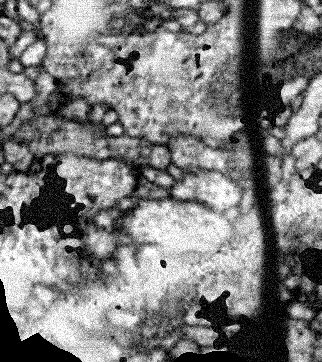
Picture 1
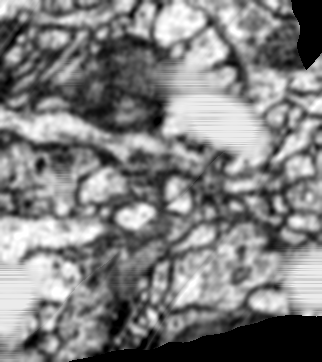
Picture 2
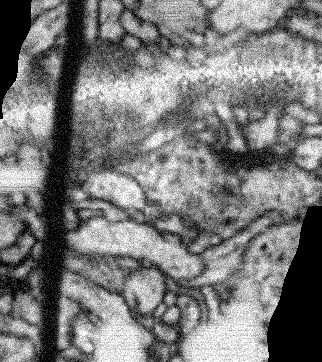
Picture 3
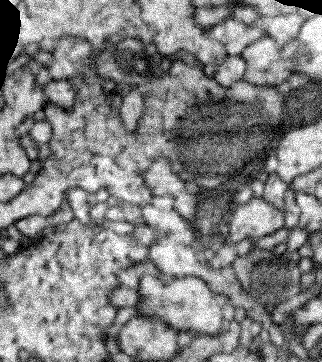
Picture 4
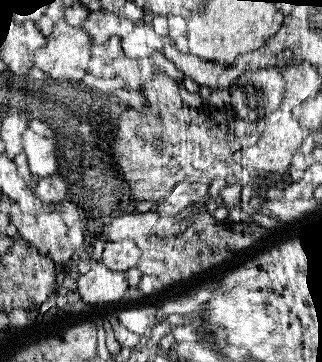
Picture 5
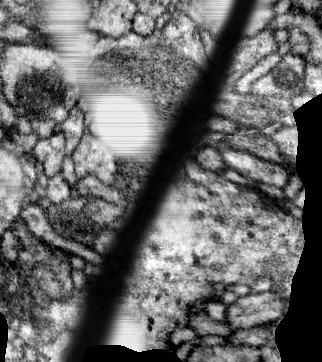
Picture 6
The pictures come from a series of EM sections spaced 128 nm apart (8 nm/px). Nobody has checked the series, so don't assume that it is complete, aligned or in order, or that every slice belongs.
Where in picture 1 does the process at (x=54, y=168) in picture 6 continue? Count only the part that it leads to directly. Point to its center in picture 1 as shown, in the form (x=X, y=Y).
(x=306, y=153)

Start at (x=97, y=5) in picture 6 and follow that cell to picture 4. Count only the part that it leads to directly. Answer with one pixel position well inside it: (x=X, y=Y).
(x=265, y=69)

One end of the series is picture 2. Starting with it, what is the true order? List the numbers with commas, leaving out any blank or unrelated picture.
2, 3, 5, 1, 4, 6

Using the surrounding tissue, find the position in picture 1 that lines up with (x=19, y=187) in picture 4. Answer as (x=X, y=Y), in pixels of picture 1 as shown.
(x=13, y=113)

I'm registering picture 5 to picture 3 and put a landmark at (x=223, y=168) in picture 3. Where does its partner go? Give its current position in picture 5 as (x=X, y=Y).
(x=220, y=228)

